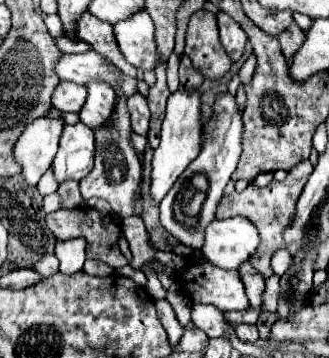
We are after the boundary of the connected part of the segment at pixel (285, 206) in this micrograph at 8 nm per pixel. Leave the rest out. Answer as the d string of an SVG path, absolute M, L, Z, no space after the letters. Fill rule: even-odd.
M304 160L302 164L296 164L286 180L276 182L272 180L266 188L258 188L256 184L248 184L248 188L244 192L234 192L230 196L224 196L218 204L218 218L230 218L230 216L244 216L250 218L254 226L258 226L258 234L260 234L260 246L258 252L250 258L250 264L264 276L270 278L272 276L272 268L270 268L270 258L276 250L284 248L284 240L282 240L282 230L286 228L286 224L294 218L294 204L298 202L298 196L308 180L312 172L312 164L310 160Z

